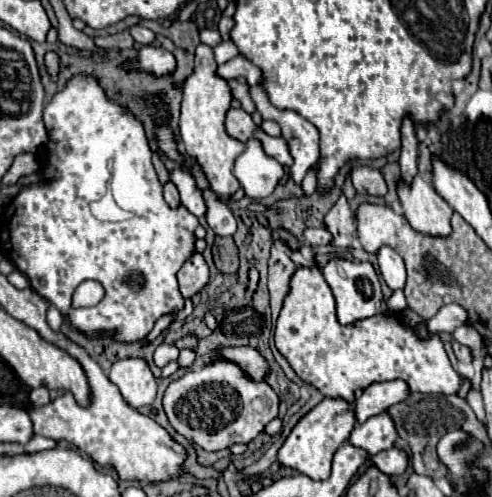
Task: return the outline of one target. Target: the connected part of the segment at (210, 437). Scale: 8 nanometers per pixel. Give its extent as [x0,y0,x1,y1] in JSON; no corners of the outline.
[163,361,279,451]

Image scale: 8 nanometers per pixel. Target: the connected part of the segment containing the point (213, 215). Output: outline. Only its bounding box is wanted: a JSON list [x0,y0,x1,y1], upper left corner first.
[193,165,237,237]

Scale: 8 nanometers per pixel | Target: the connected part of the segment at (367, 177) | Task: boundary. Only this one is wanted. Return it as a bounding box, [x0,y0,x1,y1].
[351,167,387,197]

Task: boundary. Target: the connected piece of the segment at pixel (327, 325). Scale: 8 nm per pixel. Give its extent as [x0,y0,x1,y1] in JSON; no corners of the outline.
[275,267,461,403]

